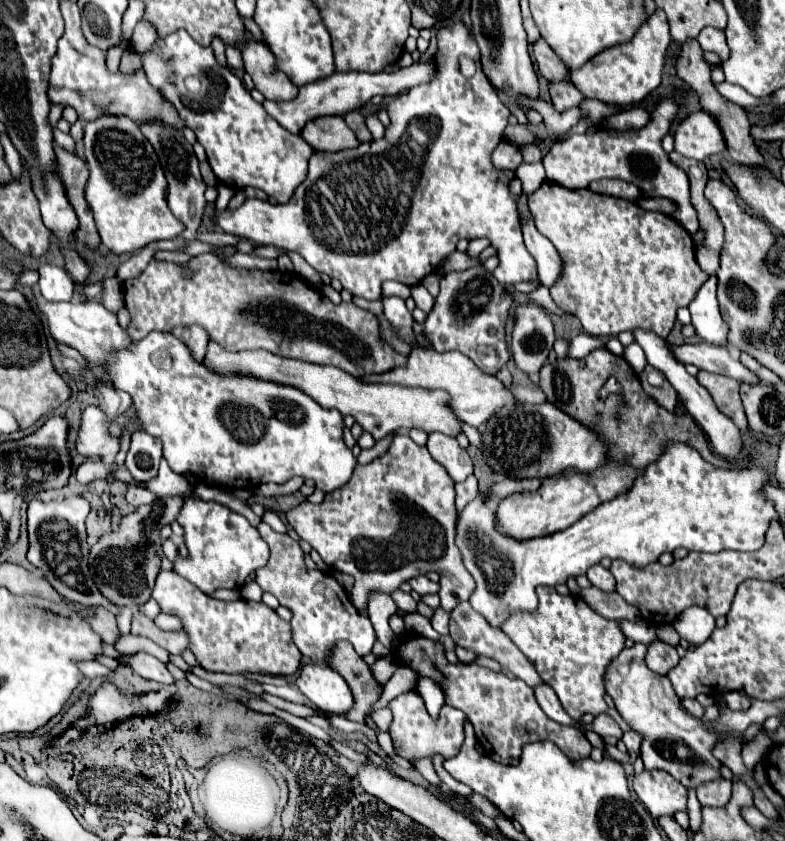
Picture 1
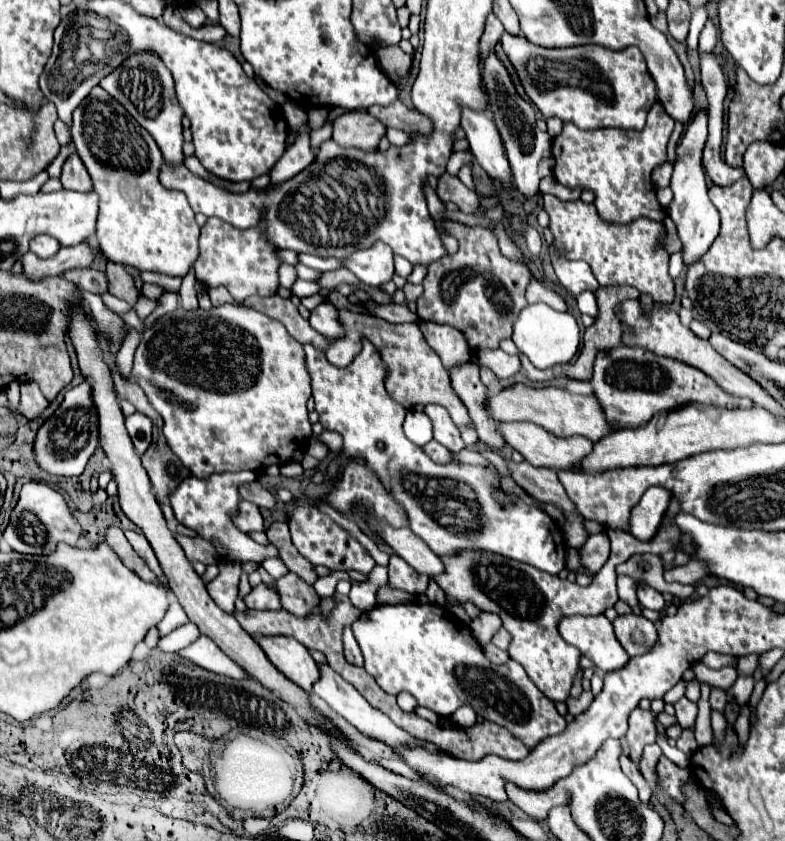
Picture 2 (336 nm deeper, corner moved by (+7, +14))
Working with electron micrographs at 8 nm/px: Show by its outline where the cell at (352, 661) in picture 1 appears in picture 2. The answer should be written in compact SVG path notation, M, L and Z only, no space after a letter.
M292 572L276 582L276 590L280 594L282 608L298 618L310 616L320 604L320 596L316 594L316 590Z

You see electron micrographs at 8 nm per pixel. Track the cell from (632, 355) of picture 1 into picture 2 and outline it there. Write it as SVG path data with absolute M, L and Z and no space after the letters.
M582 292L578 296L578 308L580 308L582 314L598 318L598 304L596 304L596 298L594 298L592 292Z

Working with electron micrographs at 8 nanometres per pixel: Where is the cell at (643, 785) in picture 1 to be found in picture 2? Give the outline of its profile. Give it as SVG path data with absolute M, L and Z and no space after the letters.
M634 708L630 714L630 726L626 732L628 740L628 750L630 750L630 760L640 762L644 746L656 742L656 728L654 728L654 714L644 712L640 708Z

